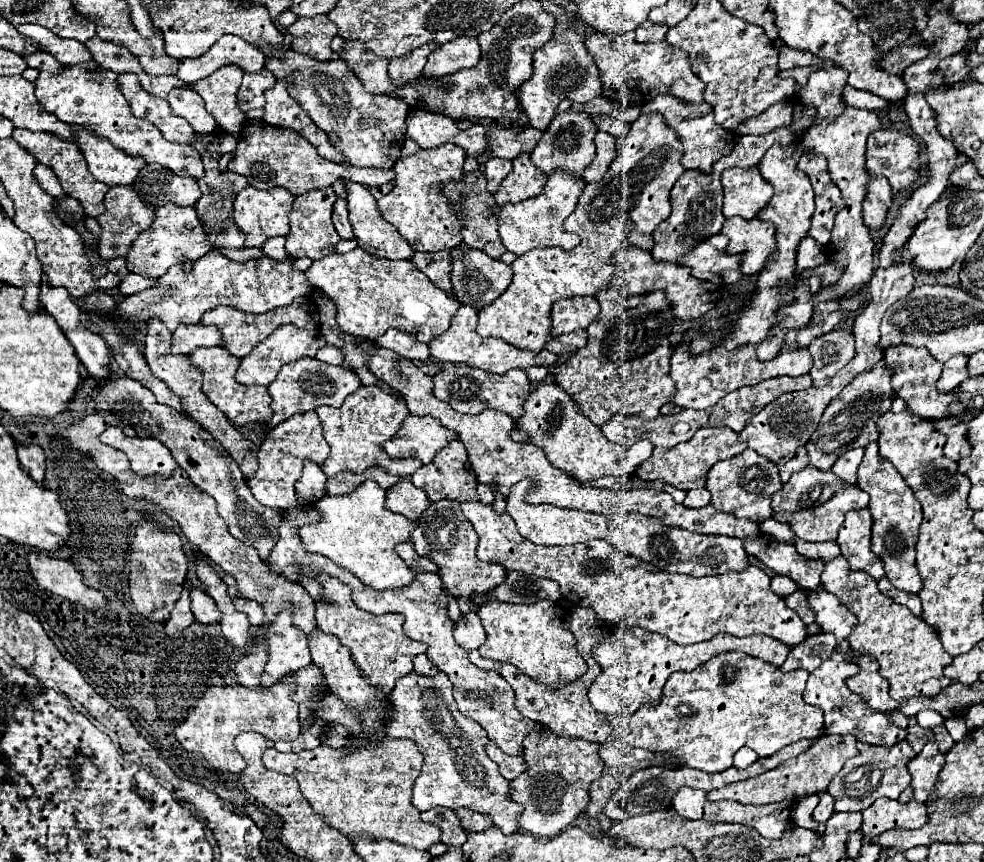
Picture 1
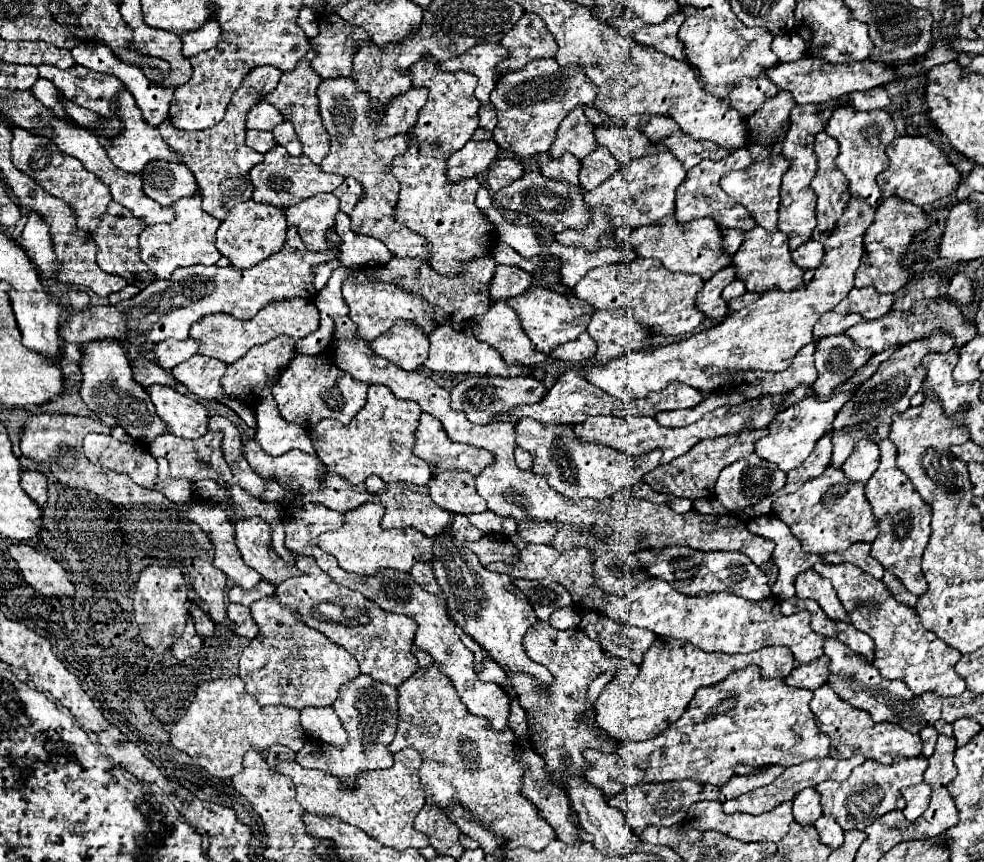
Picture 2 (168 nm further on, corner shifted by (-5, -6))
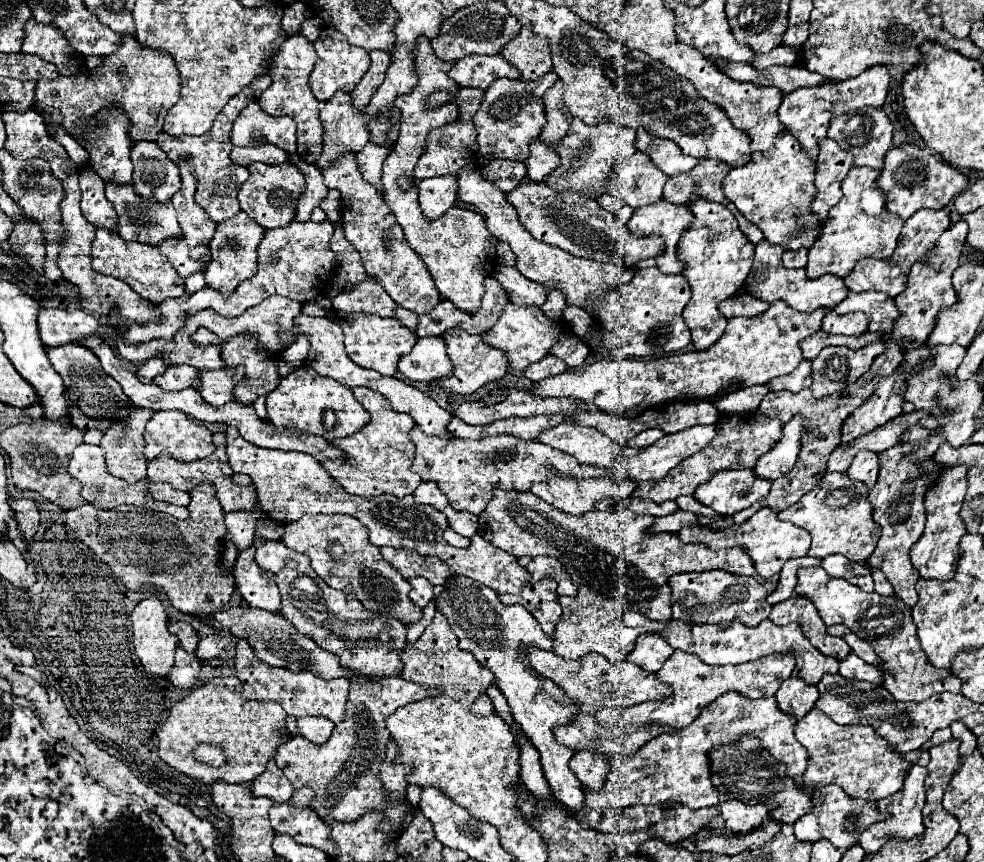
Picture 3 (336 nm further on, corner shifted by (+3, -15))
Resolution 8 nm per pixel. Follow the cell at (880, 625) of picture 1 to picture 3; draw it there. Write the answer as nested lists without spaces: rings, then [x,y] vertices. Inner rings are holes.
[[[799,568],[795,592],[799,596],[809,598],[815,604],[825,626],[845,624],[851,632],[859,634],[875,648],[875,652],[885,660],[883,670],[885,676],[889,676],[885,678],[885,688],[893,694],[895,700],[923,702],[929,700],[933,694],[959,692],[961,680],[957,680],[957,676],[953,676],[949,670],[939,670],[933,664],[929,664],[917,640],[917,626],[913,624],[911,608],[903,604],[901,598],[889,598],[875,592],[867,594],[843,578],[827,576],[823,568]]]

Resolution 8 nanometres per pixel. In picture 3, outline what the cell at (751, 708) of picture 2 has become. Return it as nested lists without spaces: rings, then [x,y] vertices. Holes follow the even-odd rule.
[[[727,692],[719,696],[713,704],[705,706],[689,728],[681,728],[681,732],[665,734],[653,738],[643,748],[639,748],[631,758],[629,756],[613,756],[609,774],[599,792],[585,788],[585,810],[593,808],[625,808],[637,804],[663,804],[663,802],[679,802],[689,808],[705,808],[715,806],[719,800],[717,790],[709,778],[709,758],[707,752],[711,748],[721,748],[725,744],[733,744],[739,734],[749,732],[761,738],[761,744],[783,764],[787,764],[787,774],[793,780],[801,780],[801,774],[807,768],[809,756],[805,748],[797,742],[793,728],[795,718],[781,712],[775,704],[775,698],[759,698],[749,700],[737,692]]]

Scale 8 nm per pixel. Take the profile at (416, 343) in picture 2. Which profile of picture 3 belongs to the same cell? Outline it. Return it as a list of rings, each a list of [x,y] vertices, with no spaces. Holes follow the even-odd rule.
[[[329,310],[325,314],[329,320],[339,324],[345,334],[345,352],[347,356],[361,368],[371,368],[385,376],[397,374],[397,362],[405,352],[411,352],[411,348],[417,342],[417,336],[403,328],[395,318],[383,318],[379,314],[365,314],[365,312],[351,312],[345,314],[341,310]]]

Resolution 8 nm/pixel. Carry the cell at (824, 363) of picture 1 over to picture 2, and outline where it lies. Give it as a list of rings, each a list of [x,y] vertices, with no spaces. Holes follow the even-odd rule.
[[[845,333],[819,339],[815,349],[815,367],[819,379],[813,383],[813,391],[821,397],[831,395],[835,387],[845,383],[849,375],[855,375],[855,371],[863,367],[871,355],[871,351],[857,347]]]

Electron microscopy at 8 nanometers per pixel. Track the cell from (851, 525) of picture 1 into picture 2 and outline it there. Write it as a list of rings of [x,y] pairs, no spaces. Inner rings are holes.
[[[853,543],[853,547],[849,547],[843,553],[843,563],[853,563],[857,567],[861,567],[865,573],[873,575],[875,579],[883,579],[883,567],[881,563],[877,563],[877,559],[873,559],[869,555],[871,545],[869,543]]]

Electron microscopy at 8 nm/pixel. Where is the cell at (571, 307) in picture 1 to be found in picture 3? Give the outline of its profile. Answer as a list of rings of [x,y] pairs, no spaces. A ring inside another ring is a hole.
[[[507,304],[499,322],[483,336],[485,344],[491,348],[497,348],[507,354],[507,360],[511,368],[515,370],[525,370],[529,364],[541,360],[543,356],[549,354],[551,346],[557,342],[557,336],[565,332],[565,322],[553,322],[549,320],[539,306],[517,306],[517,304]]]

